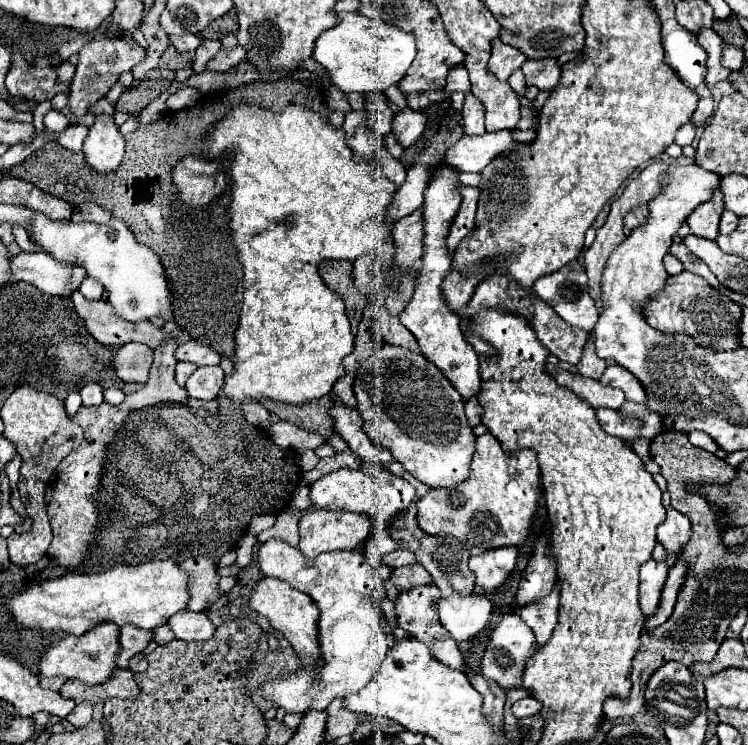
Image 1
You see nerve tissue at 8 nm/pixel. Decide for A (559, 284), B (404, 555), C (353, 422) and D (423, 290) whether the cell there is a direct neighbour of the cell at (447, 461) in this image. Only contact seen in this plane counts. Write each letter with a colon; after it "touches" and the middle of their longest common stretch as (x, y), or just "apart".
A: apart
B: apart
C: touches (362, 420)
D: touches (444, 375)

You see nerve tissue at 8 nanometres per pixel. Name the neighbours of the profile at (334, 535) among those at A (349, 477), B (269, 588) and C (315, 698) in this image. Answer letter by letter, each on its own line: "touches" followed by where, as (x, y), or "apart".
A: touches (350, 510)
B: apart
C: touches (322, 553)

